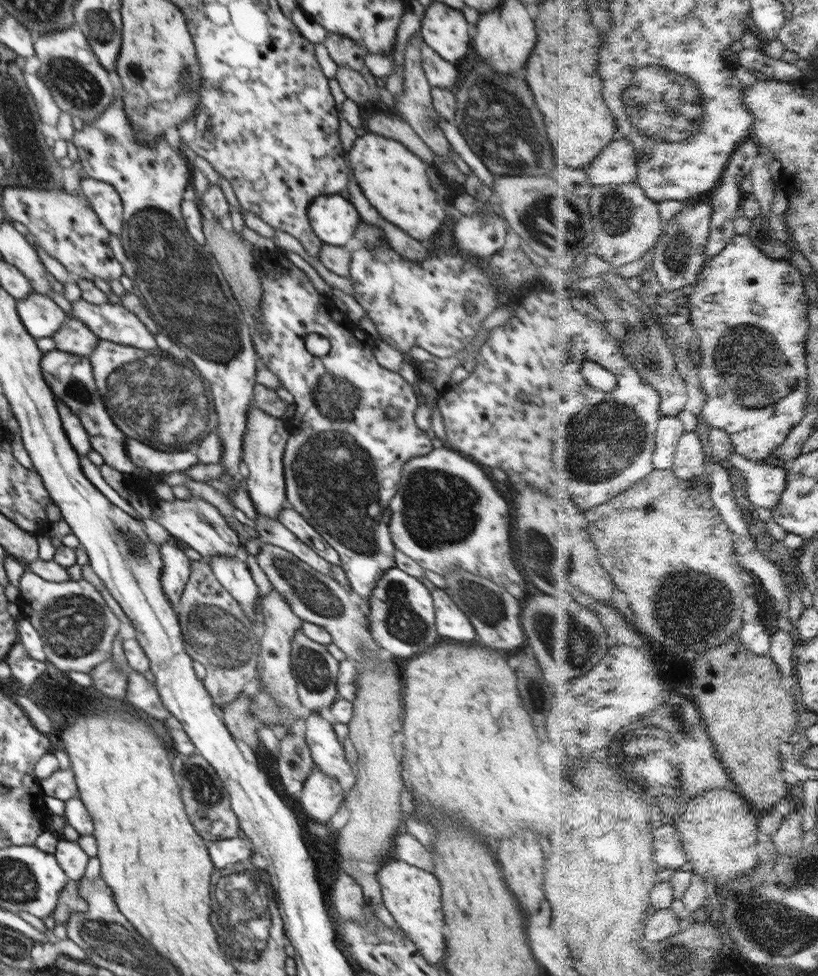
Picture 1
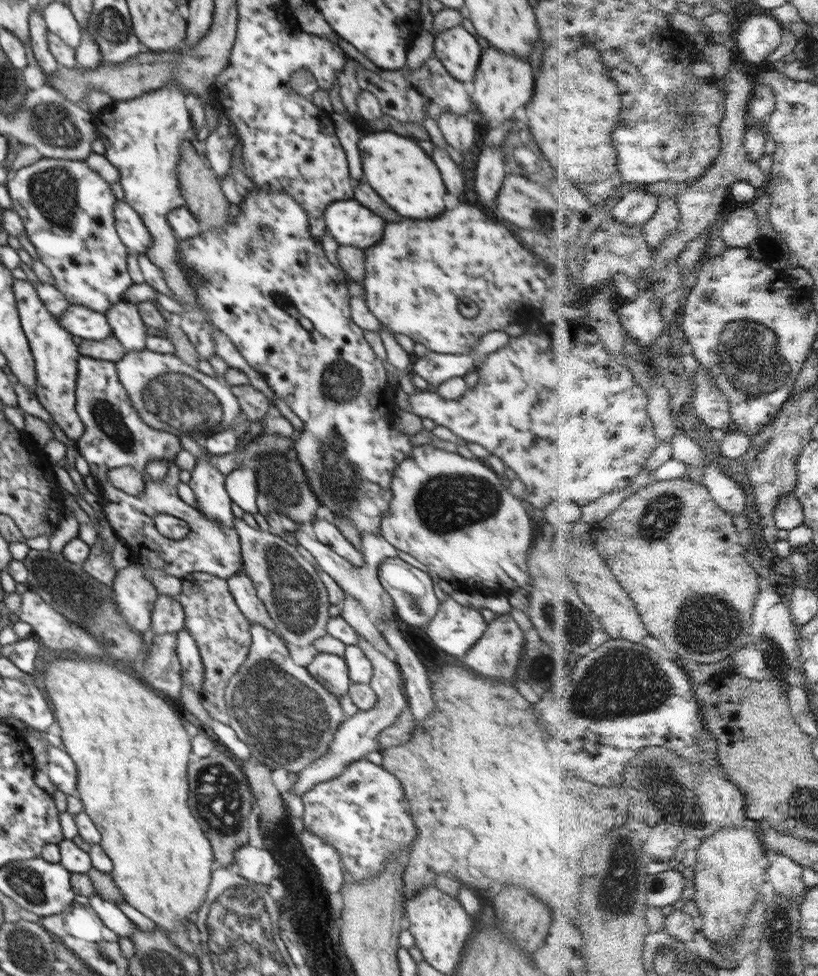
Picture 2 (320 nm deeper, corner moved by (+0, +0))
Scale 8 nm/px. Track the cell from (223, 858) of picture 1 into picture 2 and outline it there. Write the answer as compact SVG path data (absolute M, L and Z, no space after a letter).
M248 843L234 852L240 874L246 880L269 886L272 878L282 877L282 868L266 849L256 848Z

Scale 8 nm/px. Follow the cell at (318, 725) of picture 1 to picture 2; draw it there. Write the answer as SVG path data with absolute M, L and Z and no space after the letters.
M367 758L351 762L340 776L317 784L301 797L304 805L304 830L319 836L335 848L343 864L345 882L363 882L365 878L377 876L385 869L387 860L397 856L399 850L411 851L411 844L417 838L414 817L402 783L382 765L376 765Z

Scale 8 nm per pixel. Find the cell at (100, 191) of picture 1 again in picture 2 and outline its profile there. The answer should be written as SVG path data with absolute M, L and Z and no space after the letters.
M115 201L115 227L121 241L126 247L139 255L146 254L153 244L148 227L143 223L140 215L127 202Z

